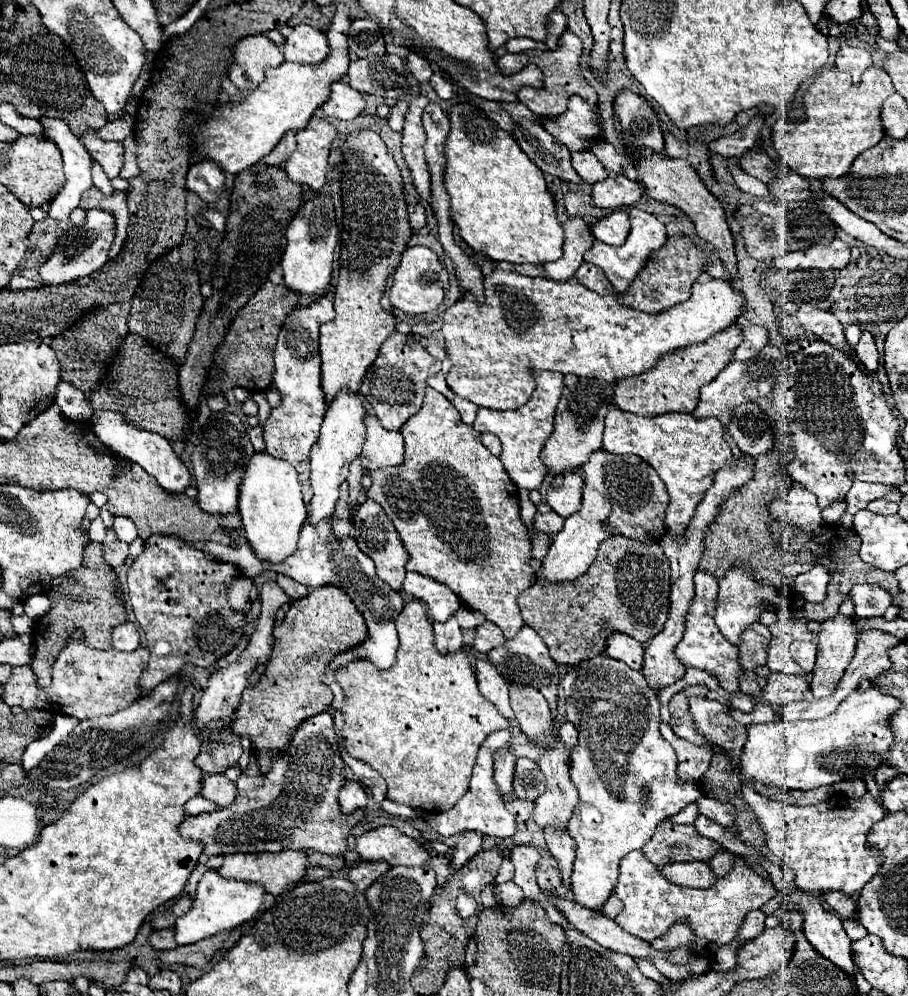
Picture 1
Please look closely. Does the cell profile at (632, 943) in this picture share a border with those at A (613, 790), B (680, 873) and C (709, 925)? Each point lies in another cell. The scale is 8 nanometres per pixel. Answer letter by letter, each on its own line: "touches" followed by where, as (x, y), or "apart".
A: touches (585, 907)
B: apart
C: touches (629, 932)

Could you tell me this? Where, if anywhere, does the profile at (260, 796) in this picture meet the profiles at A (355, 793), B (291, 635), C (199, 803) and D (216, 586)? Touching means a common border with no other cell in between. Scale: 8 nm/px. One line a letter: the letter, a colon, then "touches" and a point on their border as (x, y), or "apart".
A: touches (339, 804)
B: touches (286, 747)
C: touches (203, 812)
D: apart

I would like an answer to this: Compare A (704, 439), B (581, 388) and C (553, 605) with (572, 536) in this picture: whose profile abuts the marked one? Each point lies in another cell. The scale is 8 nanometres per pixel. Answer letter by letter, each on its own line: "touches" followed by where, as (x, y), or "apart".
A: touches (656, 474)
B: touches (588, 458)
C: touches (596, 557)

